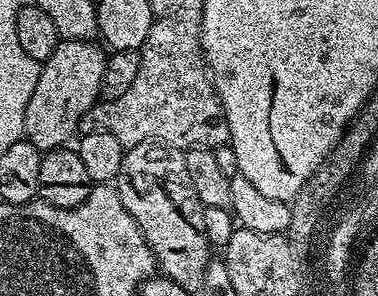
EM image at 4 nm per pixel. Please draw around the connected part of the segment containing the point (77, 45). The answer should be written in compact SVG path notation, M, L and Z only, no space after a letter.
M59 40L56 51L52 51L47 61L41 62L42 70L40 79L36 79L36 91L32 91L32 99L28 99L24 134L25 140L31 141L38 150L69 146L72 138L79 132L78 124L82 117L84 121L99 100L107 54L102 53L101 44L94 44L93 40Z

